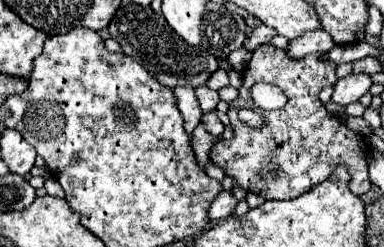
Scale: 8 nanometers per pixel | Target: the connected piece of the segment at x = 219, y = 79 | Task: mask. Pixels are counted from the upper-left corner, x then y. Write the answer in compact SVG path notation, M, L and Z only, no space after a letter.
M217 69L211 77L209 77L209 81L205 83L209 89L221 89L221 87L225 87L225 85L229 85L229 79L227 79L227 71L225 69Z

